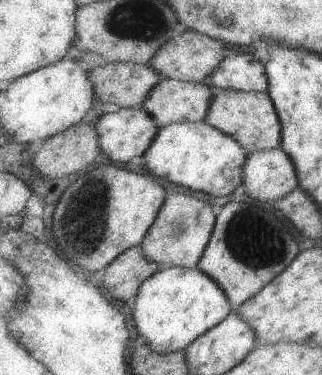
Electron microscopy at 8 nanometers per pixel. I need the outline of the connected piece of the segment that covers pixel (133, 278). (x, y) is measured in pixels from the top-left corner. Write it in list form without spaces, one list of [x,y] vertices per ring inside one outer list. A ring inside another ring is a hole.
[[[134,246],[106,268],[104,287],[113,299],[126,301],[137,296],[143,283],[160,270],[160,266],[148,257],[145,248]]]

